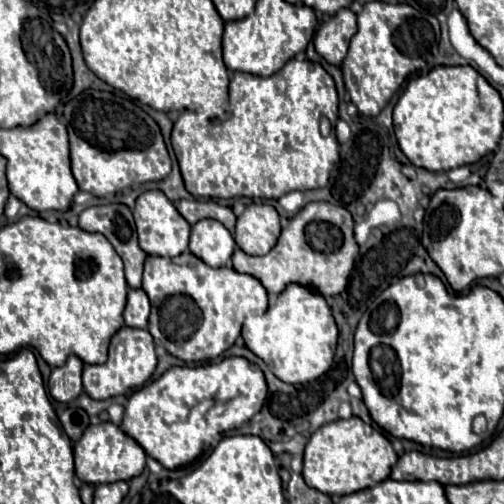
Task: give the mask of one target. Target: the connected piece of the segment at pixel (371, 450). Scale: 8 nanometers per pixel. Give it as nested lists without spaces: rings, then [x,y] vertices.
[[[353,416],[349,420],[329,422],[313,432],[303,456],[303,480],[327,496],[345,496],[389,478],[395,462],[397,454],[391,442],[373,426]]]

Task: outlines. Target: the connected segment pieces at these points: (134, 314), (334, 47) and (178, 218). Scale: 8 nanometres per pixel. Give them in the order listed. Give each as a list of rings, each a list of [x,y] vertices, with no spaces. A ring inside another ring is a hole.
[[[129,290],[123,318],[125,318],[125,326],[147,328],[147,320],[149,320],[149,298],[147,298],[147,294],[143,290]]]
[[[349,8],[339,10],[323,22],[315,34],[315,50],[333,66],[341,66],[349,50],[349,40],[357,32],[357,18]]]
[[[149,190],[143,192],[133,208],[133,216],[135,216],[135,226],[137,226],[137,234],[139,234],[139,246],[143,248],[143,252],[147,252],[149,256],[161,256],[161,258],[173,258],[177,254],[183,254],[187,250],[189,244],[189,222],[177,212],[177,208],[173,206],[173,202],[169,202],[165,198],[163,192],[159,190]]]

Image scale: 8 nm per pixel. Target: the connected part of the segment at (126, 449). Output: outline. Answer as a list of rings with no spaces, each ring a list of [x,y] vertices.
[[[99,422],[95,426],[87,426],[85,434],[75,442],[73,454],[75,454],[75,474],[79,476],[81,482],[91,486],[111,484],[119,480],[129,482],[131,478],[143,472],[147,460],[143,448],[131,436],[127,436],[119,426],[111,422]]]

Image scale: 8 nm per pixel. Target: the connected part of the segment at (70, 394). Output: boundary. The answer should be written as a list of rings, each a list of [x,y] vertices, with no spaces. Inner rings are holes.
[[[71,356],[65,366],[53,368],[49,378],[49,394],[57,402],[71,402],[81,394],[81,370],[83,362],[77,356]]]

